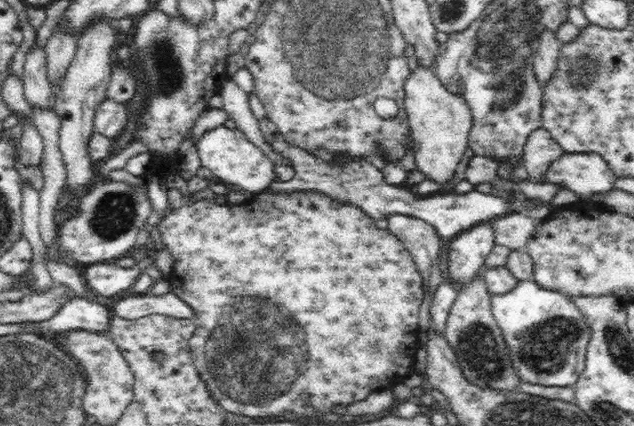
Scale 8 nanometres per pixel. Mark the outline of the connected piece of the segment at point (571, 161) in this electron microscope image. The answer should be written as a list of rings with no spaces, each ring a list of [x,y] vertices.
[[[565,153],[549,165],[549,169],[543,173],[543,182],[565,186],[571,192],[591,197],[593,193],[605,193],[615,188],[615,180],[618,177],[615,172],[603,160],[603,156],[596,153]]]

